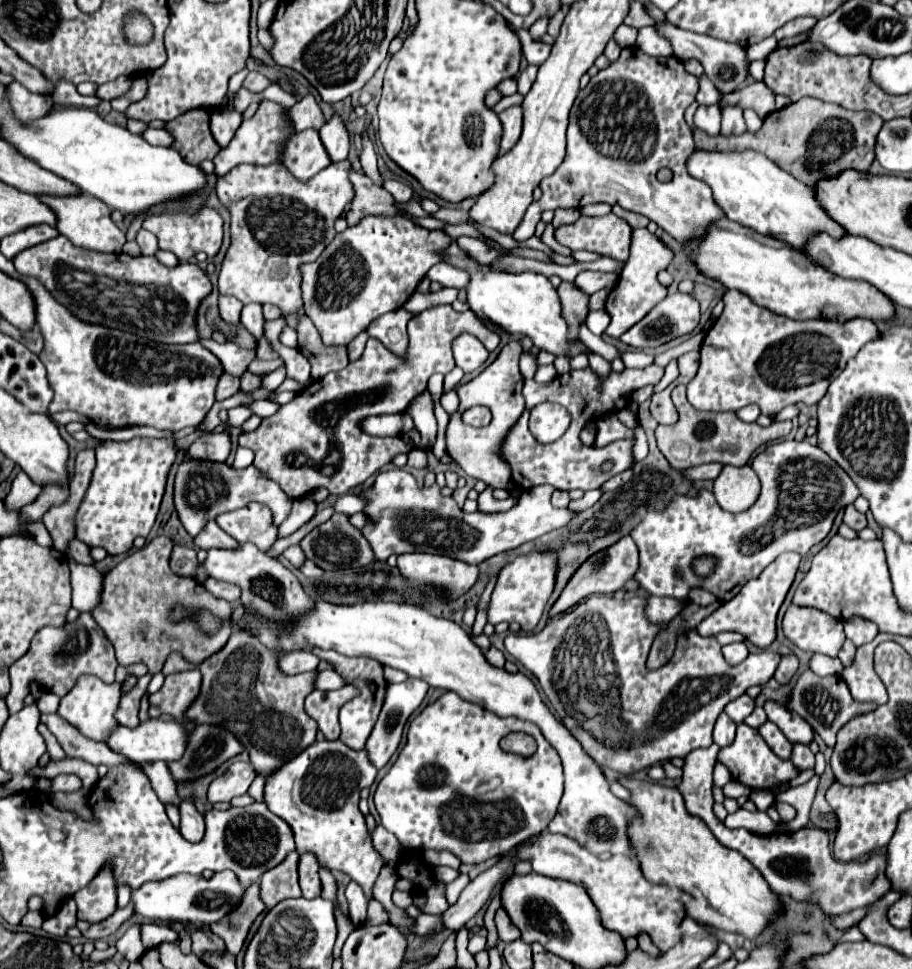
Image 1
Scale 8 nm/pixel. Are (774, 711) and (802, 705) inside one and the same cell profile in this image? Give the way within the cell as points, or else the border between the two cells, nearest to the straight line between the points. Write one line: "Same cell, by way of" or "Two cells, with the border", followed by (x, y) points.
Two cells, with the border (786, 706), (787, 709), (794, 711), (798, 716), (807, 721), (813, 728), (814, 733)

